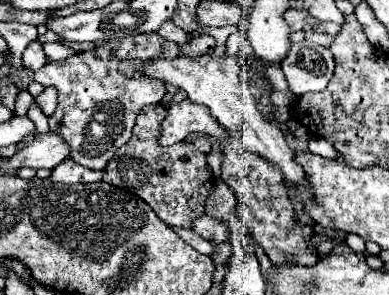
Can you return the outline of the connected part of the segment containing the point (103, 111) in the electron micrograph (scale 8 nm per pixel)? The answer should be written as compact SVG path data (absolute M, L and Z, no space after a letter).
M152 32L152 34L130 34L126 38L110 40L100 48L76 53L62 61L46 63L40 70L34 72L34 80L44 84L44 86L54 86L58 90L58 106L56 106L54 114L48 118L50 130L58 132L66 138L66 142L70 146L70 158L74 162L78 162L86 168L92 168L92 170L104 168L110 162L110 158L114 156L114 152L120 146L124 146L126 140L130 138L140 110L148 104L160 104L162 98L166 96L166 82L150 78L148 74L144 74L144 64L150 58L178 58L180 52L186 58L202 58L204 54L210 52L210 48L214 44L216 44L214 38L208 34L202 34L202 36L186 42L186 46L166 42L156 32Z

